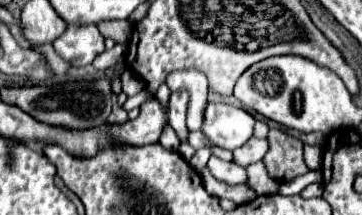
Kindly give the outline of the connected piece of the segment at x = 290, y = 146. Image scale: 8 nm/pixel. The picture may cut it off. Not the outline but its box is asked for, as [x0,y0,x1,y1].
[263,129,307,179]

